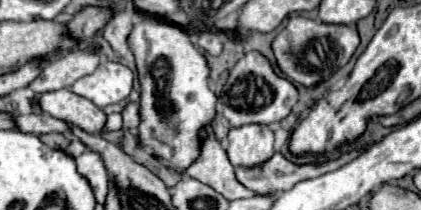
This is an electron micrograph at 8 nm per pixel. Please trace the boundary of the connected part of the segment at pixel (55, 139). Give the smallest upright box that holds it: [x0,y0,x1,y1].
[40,134,70,150]

